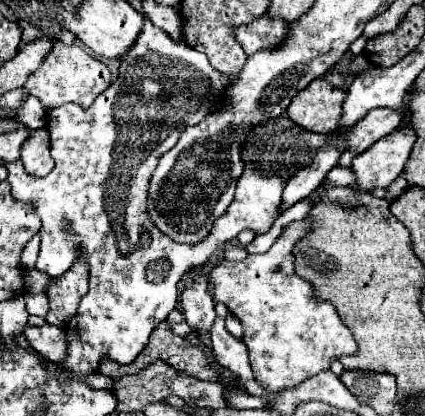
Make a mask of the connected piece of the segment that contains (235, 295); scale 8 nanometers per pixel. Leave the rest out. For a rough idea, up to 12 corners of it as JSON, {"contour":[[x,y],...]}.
{"contour":[[292,222],[264,254],[210,272],[272,392],[356,342],[294,272]]}

